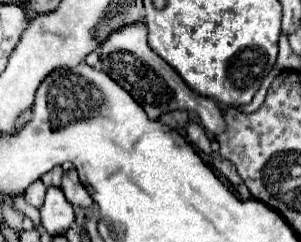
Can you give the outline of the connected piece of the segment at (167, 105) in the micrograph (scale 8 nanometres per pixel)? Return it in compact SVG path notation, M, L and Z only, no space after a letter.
M144 22L124 26L122 30L110 34L110 38L102 44L102 70L132 94L132 98L144 108L150 120L158 120L160 114L186 108L194 110L200 116L208 132L218 134L224 130L224 118L218 104L212 98L192 92L172 70L172 66L168 66L160 56L156 56L156 52L152 52L148 46L148 32Z

